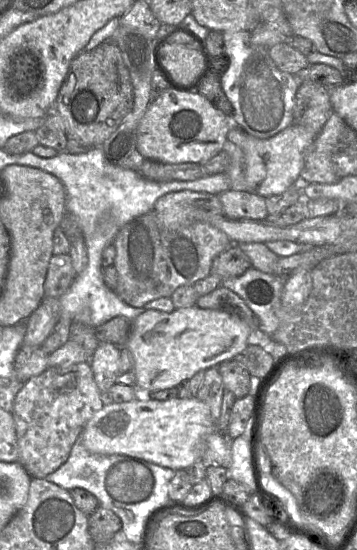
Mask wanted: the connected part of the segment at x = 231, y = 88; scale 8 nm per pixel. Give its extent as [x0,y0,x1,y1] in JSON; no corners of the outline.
[221,31,299,139]

